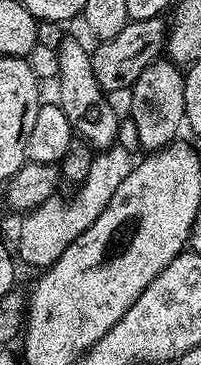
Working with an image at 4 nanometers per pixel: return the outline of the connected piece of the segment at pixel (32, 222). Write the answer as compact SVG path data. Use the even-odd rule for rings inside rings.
M114 144L94 157L91 170L74 189L77 191L70 198L54 196L22 217L25 219L17 230L16 253L19 258L21 253L23 261L33 261L35 265L41 266L40 268L48 268L55 260L59 260L59 256L63 256L63 252L78 236L87 232L87 228L91 228L95 220L99 220L99 212L103 212L103 208L111 204L111 196L115 196L115 188L119 188L119 184L127 180L135 165L135 158L129 155L127 147L121 145Z

